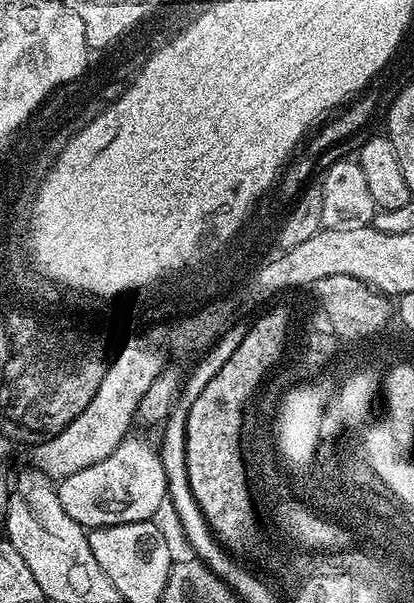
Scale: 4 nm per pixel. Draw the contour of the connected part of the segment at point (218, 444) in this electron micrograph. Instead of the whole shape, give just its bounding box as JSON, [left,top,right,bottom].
[185,359,264,554]

